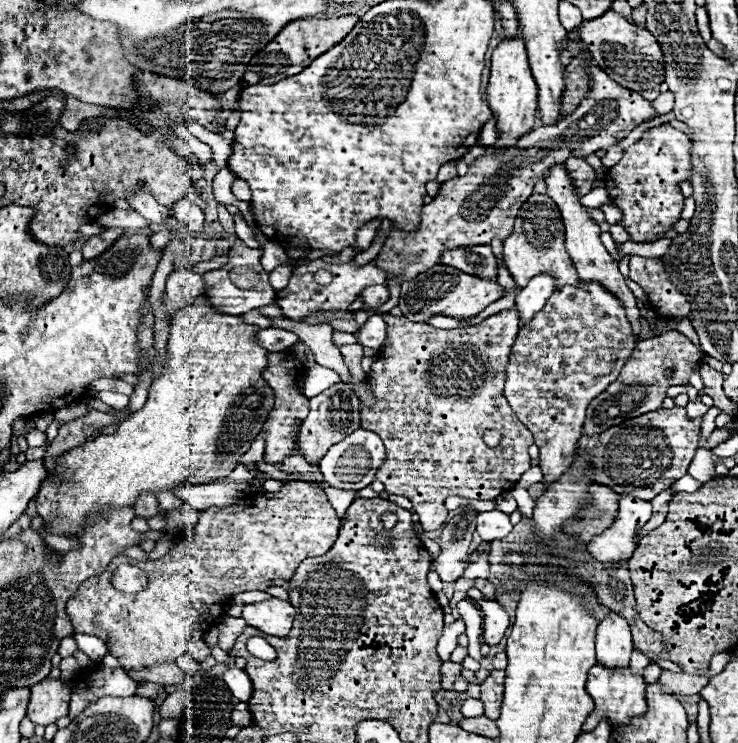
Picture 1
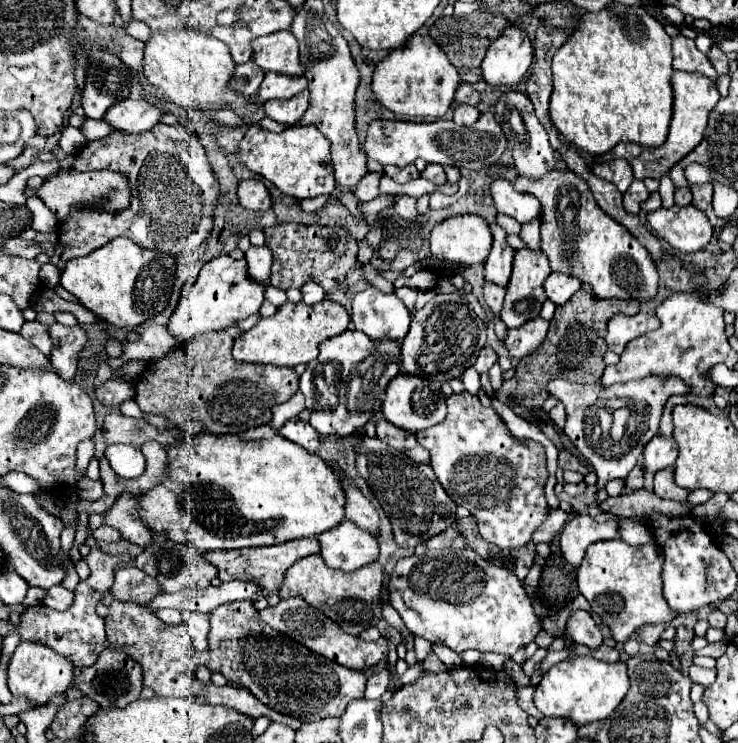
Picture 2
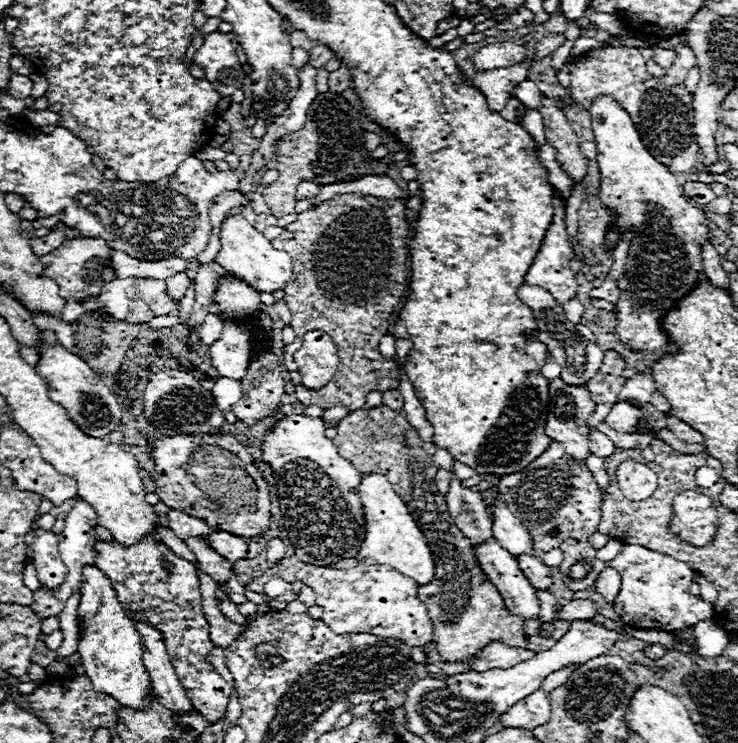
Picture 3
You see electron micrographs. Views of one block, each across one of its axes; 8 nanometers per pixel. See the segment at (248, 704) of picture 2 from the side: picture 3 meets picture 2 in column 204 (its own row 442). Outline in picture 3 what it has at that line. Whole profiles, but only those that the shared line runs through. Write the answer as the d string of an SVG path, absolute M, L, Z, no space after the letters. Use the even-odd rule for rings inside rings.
M674 416L668 418L668 428L670 428L670 430L674 432L674 436L676 436L678 440L682 440L682 442L702 444L702 440L704 440L704 436L702 436L698 430L690 428L688 424L684 424L682 420L678 420L678 418L674 418Z

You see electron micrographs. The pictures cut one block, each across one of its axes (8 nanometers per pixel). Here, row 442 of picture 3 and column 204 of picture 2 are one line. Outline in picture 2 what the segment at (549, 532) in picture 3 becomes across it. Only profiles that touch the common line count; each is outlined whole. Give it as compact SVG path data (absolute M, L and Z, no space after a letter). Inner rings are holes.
M314 536L310 538L302 538L302 540L290 540L286 544L278 544L278 546L264 546L264 548L242 548L242 550L230 550L230 552L202 552L204 560L210 560L210 564L214 564L218 568L218 578L222 582L230 582L230 580L244 580L244 582L254 582L258 584L258 596L268 598L278 594L284 574L286 570L300 558L310 556L310 554L318 554L320 552L320 544Z

